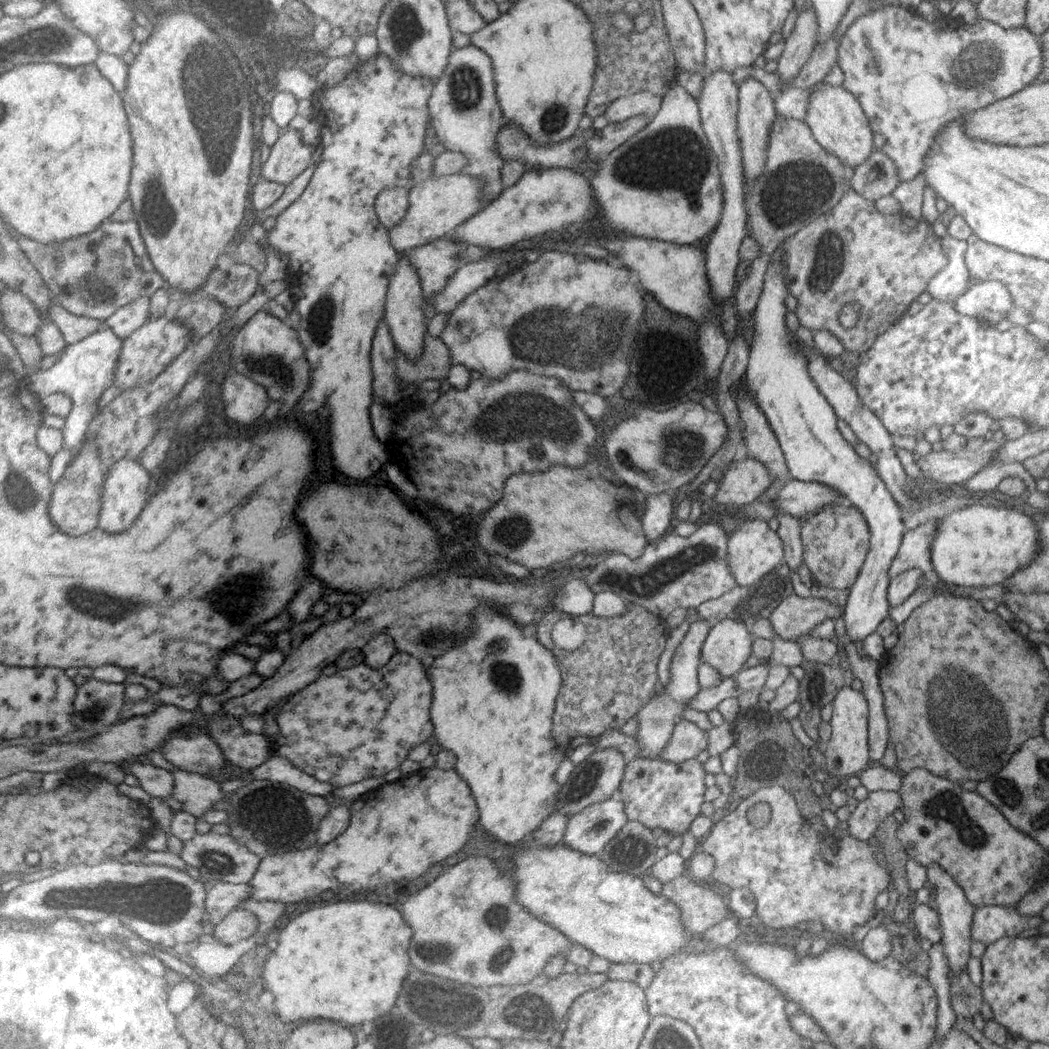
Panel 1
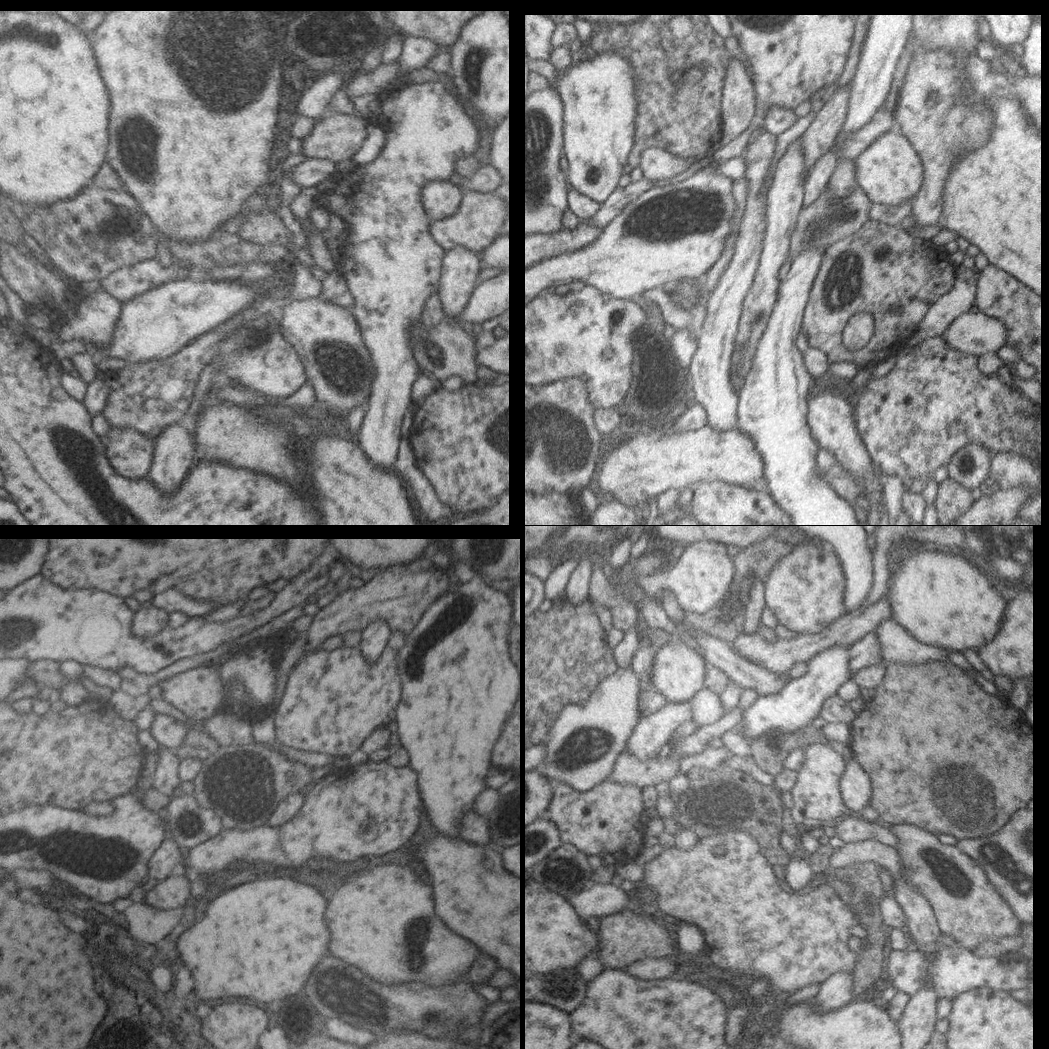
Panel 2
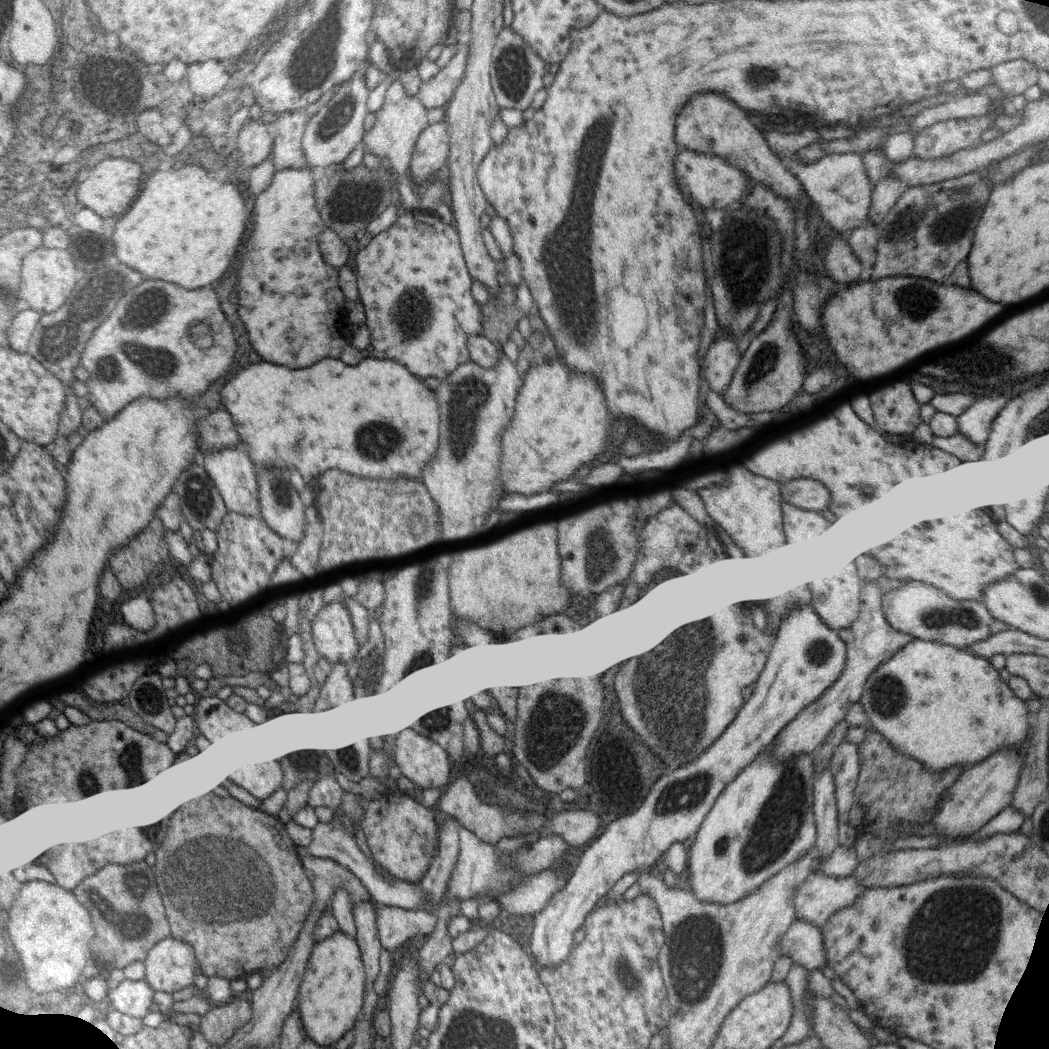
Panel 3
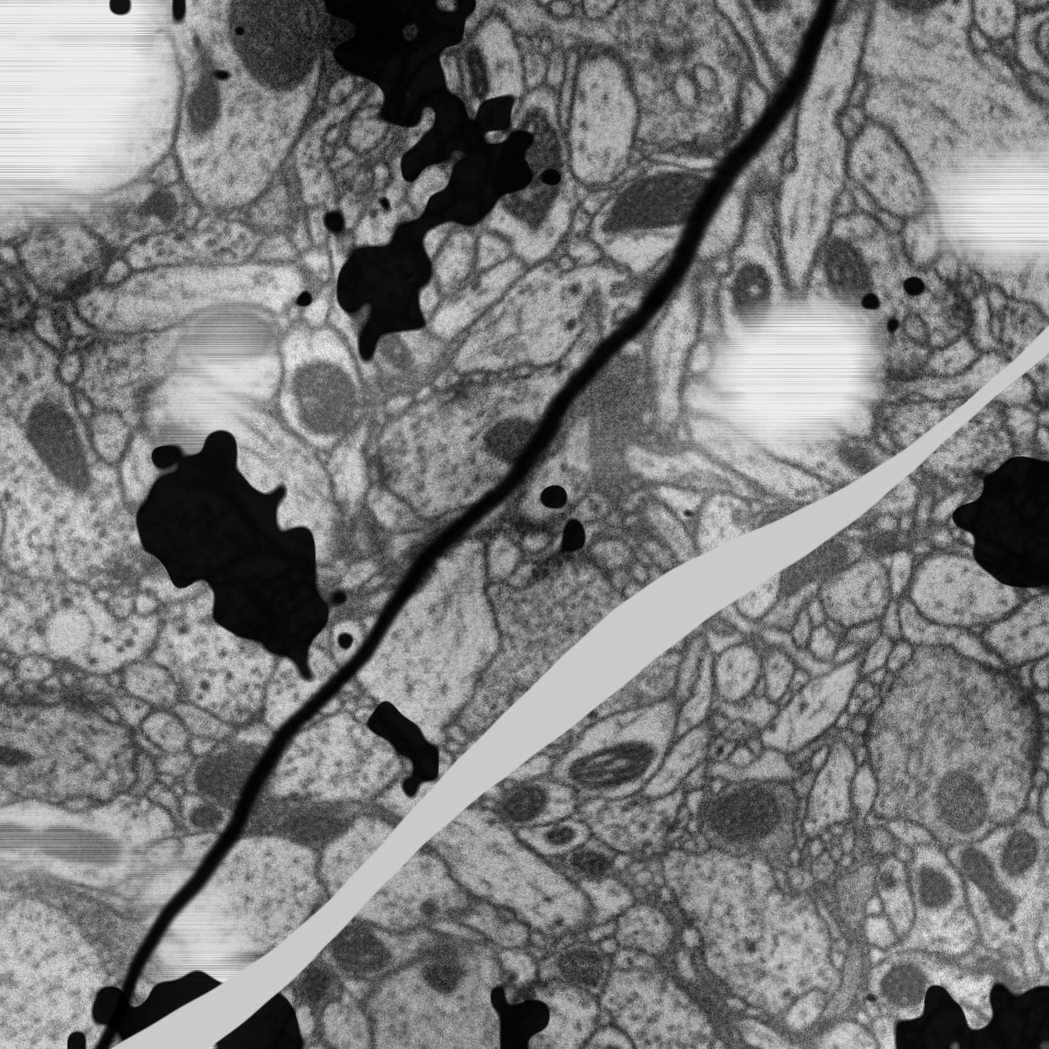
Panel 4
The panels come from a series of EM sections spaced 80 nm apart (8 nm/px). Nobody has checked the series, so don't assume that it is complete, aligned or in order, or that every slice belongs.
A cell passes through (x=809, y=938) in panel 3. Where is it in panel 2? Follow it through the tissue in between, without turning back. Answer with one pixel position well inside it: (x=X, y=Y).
(x=786, y=193)

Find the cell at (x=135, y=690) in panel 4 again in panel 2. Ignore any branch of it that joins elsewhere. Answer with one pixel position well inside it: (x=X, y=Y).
(x=199, y=693)

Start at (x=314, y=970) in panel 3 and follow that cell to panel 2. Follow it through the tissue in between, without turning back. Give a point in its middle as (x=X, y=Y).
(x=944, y=603)

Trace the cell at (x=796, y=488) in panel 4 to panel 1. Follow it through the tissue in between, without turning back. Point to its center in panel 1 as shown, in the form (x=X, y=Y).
(x=744, y=482)

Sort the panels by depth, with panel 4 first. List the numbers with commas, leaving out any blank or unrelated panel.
4, 2, 1, 3

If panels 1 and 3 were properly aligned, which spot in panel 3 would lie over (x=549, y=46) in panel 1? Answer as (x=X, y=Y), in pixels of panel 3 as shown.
(x=946, y=702)

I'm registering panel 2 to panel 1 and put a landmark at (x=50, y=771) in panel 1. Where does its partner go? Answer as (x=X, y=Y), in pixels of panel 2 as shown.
(x=73, y=698)

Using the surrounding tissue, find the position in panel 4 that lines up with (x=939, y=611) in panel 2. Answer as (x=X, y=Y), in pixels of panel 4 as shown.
(x=971, y=601)

